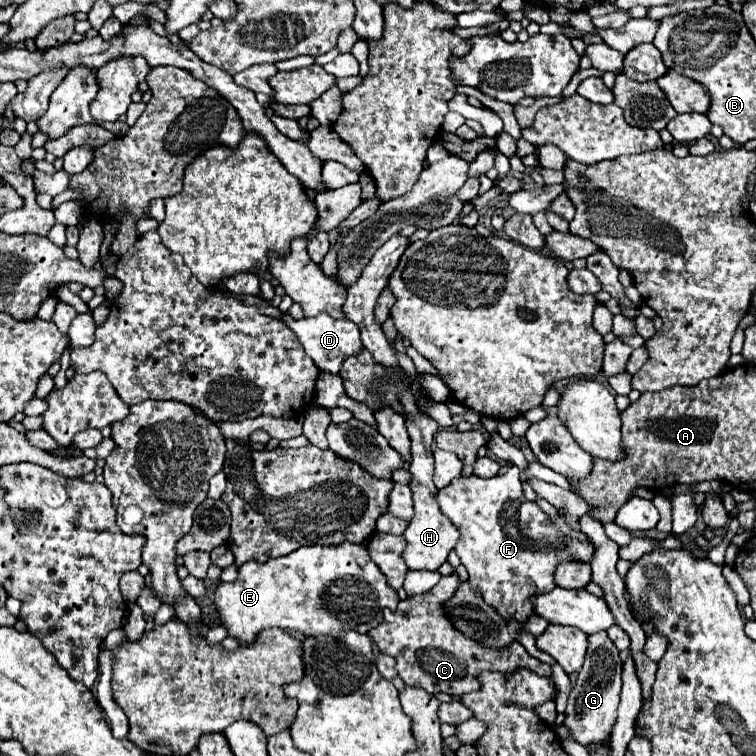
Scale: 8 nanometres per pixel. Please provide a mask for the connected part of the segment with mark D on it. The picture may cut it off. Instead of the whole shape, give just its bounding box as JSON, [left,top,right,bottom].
[283,314,363,374]

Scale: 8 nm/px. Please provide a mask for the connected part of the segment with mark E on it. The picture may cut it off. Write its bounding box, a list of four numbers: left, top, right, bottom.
[215,544,399,644]

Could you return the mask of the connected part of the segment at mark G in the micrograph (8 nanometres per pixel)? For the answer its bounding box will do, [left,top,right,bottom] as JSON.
[563,632,623,746]

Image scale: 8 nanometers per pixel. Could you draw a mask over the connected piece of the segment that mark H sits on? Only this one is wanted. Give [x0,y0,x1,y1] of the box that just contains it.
[397,382,459,570]

